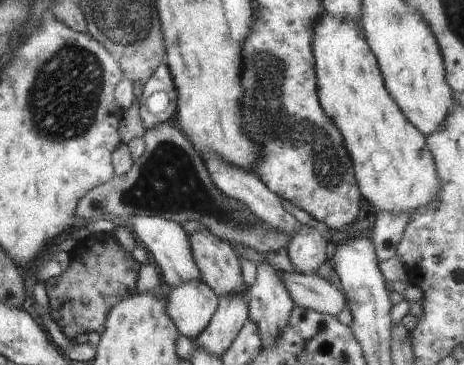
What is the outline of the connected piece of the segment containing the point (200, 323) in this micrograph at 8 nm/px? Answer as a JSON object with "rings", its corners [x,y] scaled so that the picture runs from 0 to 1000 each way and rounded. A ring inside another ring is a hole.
{"rings":[[[440,767],[409,770],[362,803],[358,858],[386,912],[418,932],[453,885],[470,847],[470,822],[461,795]]]}

